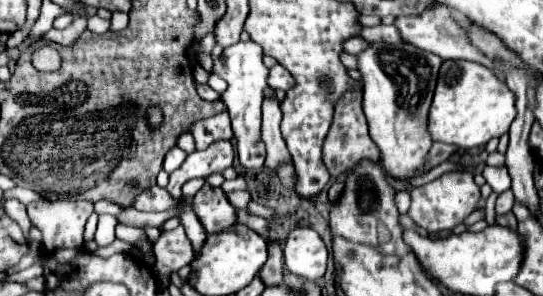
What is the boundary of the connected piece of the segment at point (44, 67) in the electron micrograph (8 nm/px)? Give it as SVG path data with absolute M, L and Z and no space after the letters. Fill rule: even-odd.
M45 45L33 53L33 65L39 71L55 71L55 69L59 69L59 61L61 61L59 53L49 45Z

